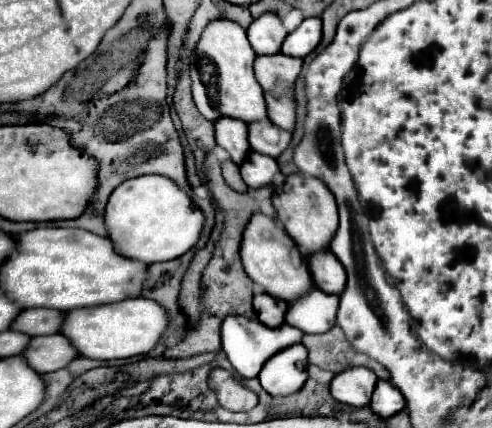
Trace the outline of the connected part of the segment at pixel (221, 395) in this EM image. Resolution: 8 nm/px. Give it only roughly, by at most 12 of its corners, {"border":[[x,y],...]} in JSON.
{"border":[[223,368],[209,372],[209,388],[231,412],[257,406],[257,394]]}

